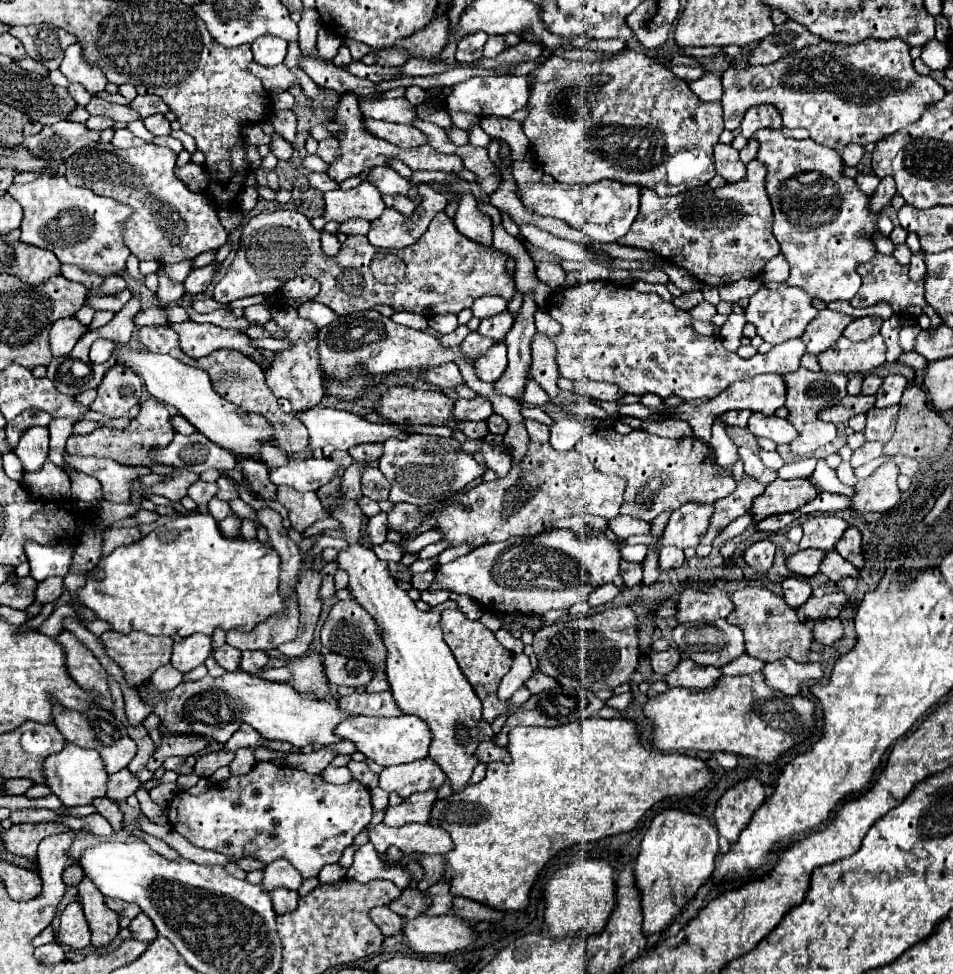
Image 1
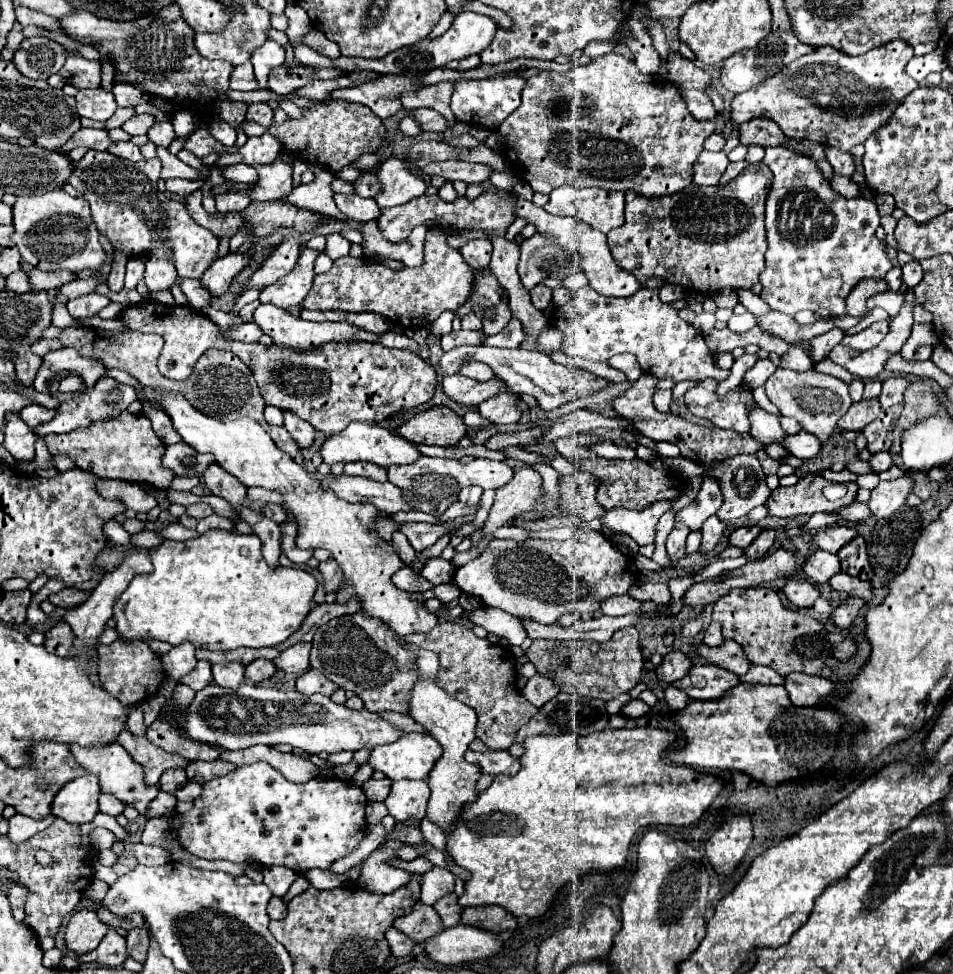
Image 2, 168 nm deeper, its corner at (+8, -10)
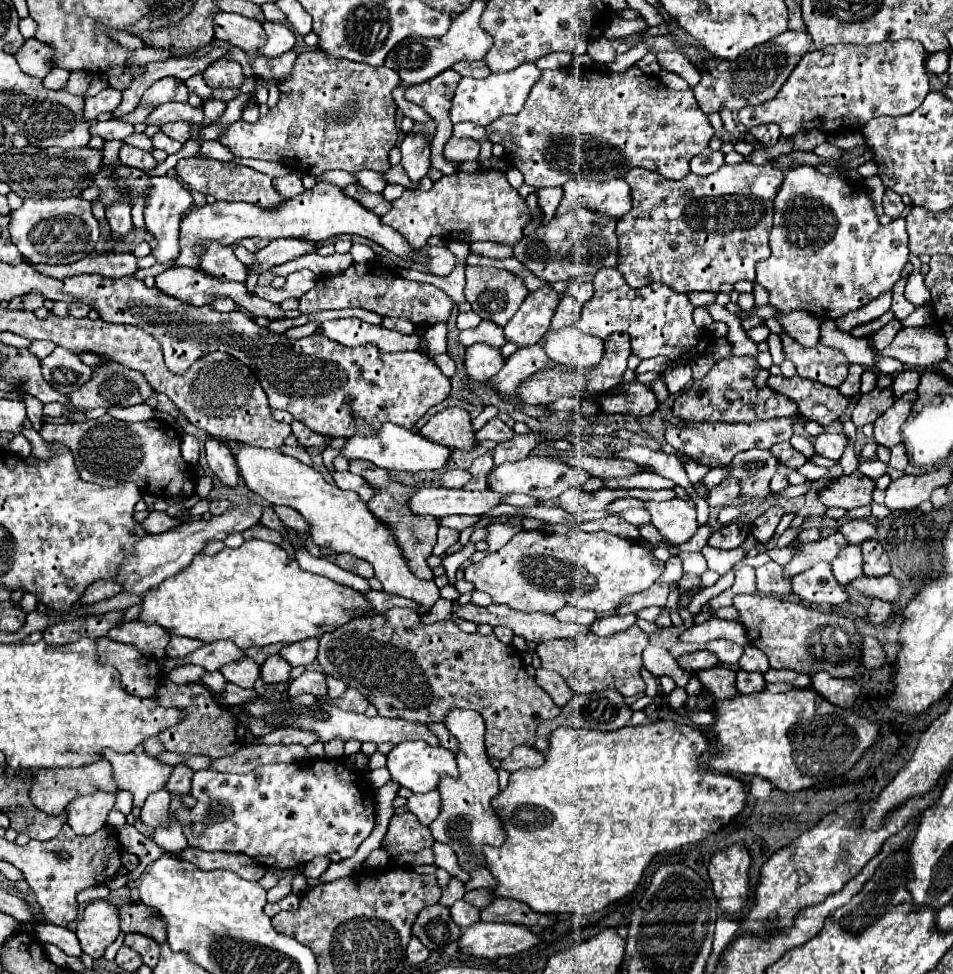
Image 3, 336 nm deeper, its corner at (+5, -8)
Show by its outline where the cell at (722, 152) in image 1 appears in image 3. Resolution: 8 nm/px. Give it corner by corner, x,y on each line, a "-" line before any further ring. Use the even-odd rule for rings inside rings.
705,148
699,156
691,160
691,172
697,176
707,176
717,172
723,166
723,154
715,152
711,148

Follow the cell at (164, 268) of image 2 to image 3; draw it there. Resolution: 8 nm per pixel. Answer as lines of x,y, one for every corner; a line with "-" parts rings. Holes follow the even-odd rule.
151,178
151,192
145,208
145,224
157,240
157,246
153,248
153,256
157,258
157,262
173,262
175,256
179,256
179,222
185,210
191,208
191,204
191,192
185,190
183,184
175,178

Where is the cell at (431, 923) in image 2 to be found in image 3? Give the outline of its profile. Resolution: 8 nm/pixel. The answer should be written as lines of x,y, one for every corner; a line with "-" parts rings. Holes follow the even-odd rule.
435,904
419,912
413,924
413,936
417,936
427,948
441,950
461,938
461,928
451,920
449,908

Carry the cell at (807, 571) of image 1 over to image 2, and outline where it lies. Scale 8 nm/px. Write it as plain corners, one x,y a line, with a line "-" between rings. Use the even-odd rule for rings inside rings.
814,550
806,558
802,572
814,584
828,582
828,578
832,578
832,574
840,572
840,558
836,554
828,554
824,550

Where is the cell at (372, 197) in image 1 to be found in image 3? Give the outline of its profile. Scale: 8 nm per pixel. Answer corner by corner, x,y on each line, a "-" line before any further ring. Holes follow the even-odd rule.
351,184
351,186
347,186
345,188
345,194
347,196
351,196
351,198
355,198
359,204
363,204
367,210
371,210
371,212
375,212
377,216
385,216
389,210
389,202
383,198
383,194
373,194
373,192
369,192
369,190
365,190
363,186
359,186
359,184

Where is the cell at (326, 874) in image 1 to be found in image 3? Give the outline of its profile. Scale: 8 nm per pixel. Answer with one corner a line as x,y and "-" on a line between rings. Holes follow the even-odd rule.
316,857
315,860
311,860
305,868
303,868
303,874
307,876
307,878
319,878
325,870
327,870
327,866
329,866
331,860
328,857

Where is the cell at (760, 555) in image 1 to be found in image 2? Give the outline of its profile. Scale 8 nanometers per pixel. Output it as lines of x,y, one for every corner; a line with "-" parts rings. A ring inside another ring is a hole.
766,530
764,534
760,534
760,538
756,538
756,542
752,542
752,546
748,546
744,550
744,556
754,562
754,560
760,560
766,556
766,552
772,548
774,544
774,530

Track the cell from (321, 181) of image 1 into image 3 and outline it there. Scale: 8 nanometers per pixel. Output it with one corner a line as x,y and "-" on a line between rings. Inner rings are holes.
363,170
363,172
355,174
355,176
357,176
359,184
361,184
363,188
367,188
369,192
383,192
383,188
387,186
385,176
379,174
379,172
373,172
373,170

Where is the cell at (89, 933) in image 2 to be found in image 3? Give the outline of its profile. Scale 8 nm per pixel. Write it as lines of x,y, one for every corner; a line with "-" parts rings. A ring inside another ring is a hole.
95,900
87,904
75,934
85,954
91,958
103,958
105,948
115,942
119,932
119,908
107,900

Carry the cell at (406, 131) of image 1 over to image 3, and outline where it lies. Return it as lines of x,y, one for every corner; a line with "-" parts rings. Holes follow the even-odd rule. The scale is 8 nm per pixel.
451,138
445,144
445,154
447,154
447,160
453,160
453,162
477,160
479,142
477,140
467,140
467,138

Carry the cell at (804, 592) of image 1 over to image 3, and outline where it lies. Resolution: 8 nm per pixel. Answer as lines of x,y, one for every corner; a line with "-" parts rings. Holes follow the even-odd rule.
819,562
809,570
801,572
799,576
793,576
793,592
813,606
817,604
835,606
849,600
849,592
835,580
829,562

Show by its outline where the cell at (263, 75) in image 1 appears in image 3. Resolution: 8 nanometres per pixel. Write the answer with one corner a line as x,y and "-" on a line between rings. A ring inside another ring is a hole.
217,60
203,72
203,78
209,88
239,88
239,62

